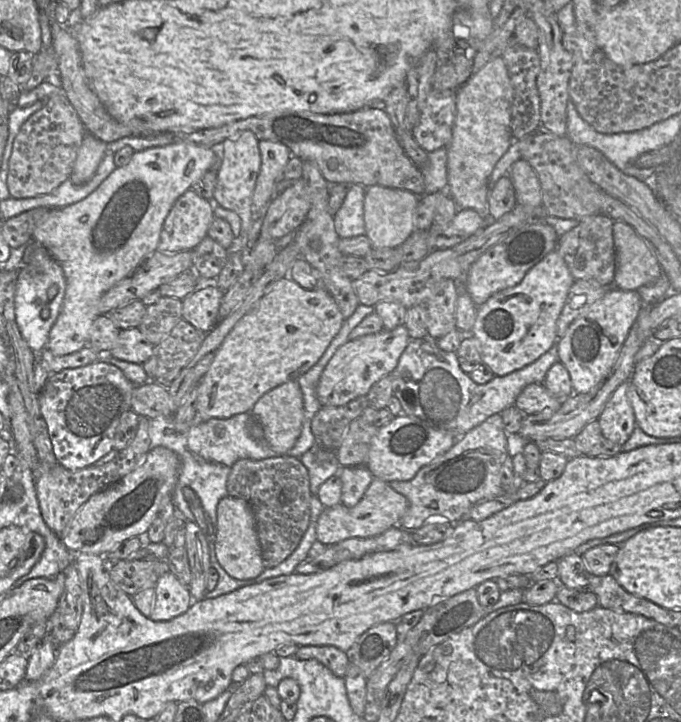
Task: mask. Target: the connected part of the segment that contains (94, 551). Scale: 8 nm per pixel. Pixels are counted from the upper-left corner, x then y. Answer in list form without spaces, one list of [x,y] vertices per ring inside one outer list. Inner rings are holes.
[[[153,447],[145,461],[110,488],[92,495],[75,513],[60,534],[60,541],[72,554],[105,557],[120,543],[145,535],[158,512],[173,498],[180,459],[172,450]]]

